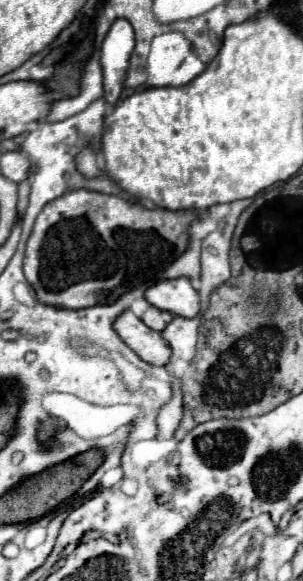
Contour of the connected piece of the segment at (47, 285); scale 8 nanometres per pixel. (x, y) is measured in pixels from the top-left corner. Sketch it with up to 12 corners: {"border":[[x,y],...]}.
{"border":[[74,190],[24,274],[44,304],[110,304],[188,246],[192,212]]}

